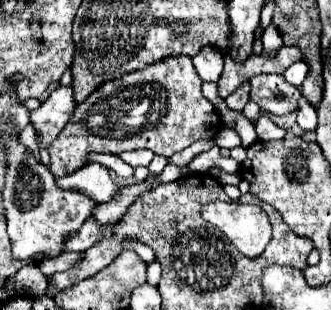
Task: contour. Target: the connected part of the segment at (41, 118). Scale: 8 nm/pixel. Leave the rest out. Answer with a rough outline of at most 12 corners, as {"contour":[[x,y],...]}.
{"contour":[[59,85],[31,113],[47,147],[75,109],[73,89]]}

